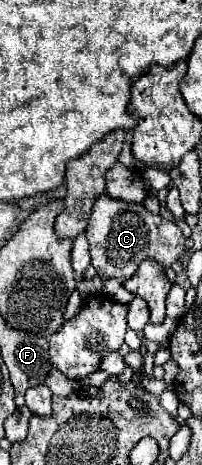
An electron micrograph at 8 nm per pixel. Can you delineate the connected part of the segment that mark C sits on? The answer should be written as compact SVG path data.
M102 194L94 202L86 226L86 236L90 242L92 266L96 268L98 276L102 280L116 278L120 282L126 282L144 258L154 258L162 268L172 266L184 250L186 242L182 230L174 222L150 214L142 204L114 200L108 194Z

